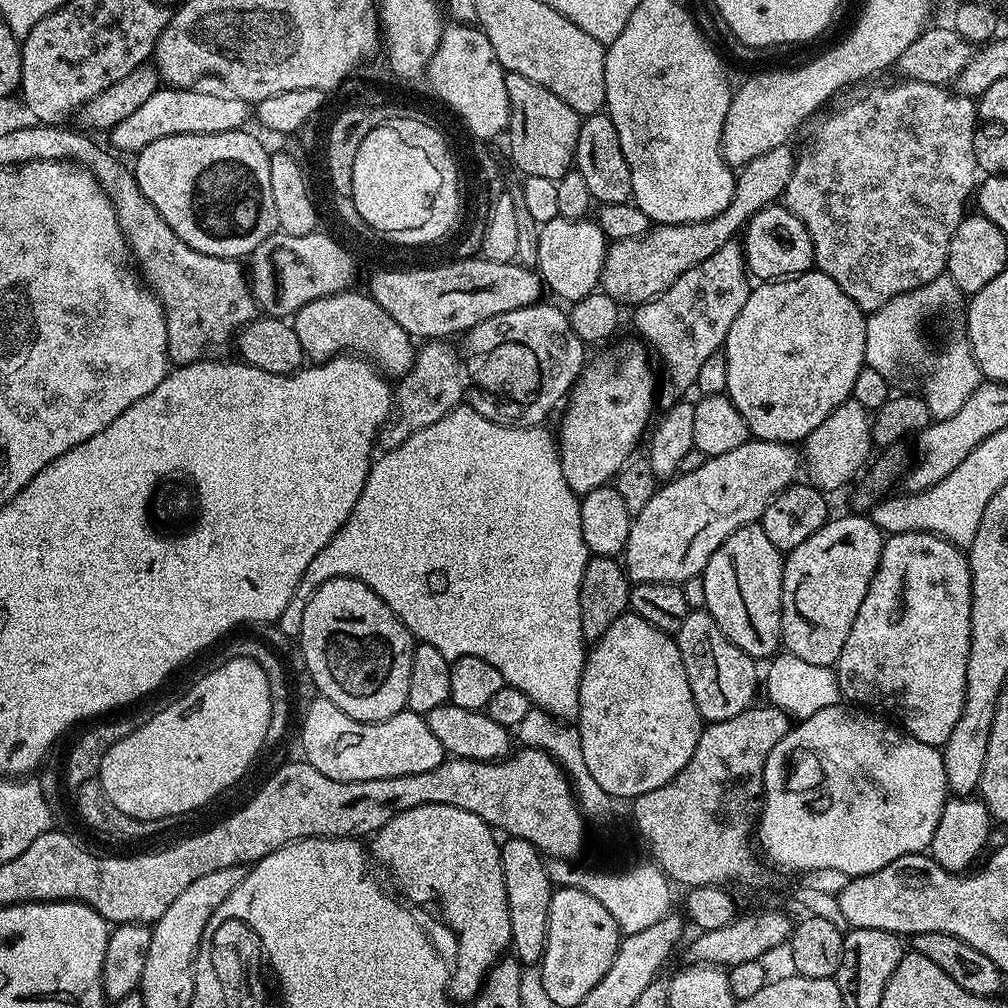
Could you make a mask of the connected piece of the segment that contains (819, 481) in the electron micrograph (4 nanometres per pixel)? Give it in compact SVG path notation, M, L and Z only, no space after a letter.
M849 398L830 414L830 418L826 418L826 422L822 422L822 426L818 426L818 430L814 430L803 440L802 460L806 465L806 476L808 472L807 479L815 487L831 494L835 488L840 488L855 478L856 471L869 463L868 455L872 451L874 445L869 409Z

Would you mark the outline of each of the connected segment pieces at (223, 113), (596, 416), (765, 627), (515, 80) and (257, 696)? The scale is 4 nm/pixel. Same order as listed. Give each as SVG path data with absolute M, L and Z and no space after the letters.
M161 86L130 118L122 118L118 126L110 130L111 147L117 153L141 152L150 142L158 142L158 138L170 138L178 134L222 134L223 132L238 132L250 120L249 101L239 100L237 96L223 94L215 96L212 92L199 92L199 87L174 88Z
M635 343L626 345L616 361L589 363L563 405L564 417L560 420L560 436L558 434L560 465L566 486L570 486L578 498L615 478L633 459L636 443L645 439L653 423L652 407L656 400L658 404L658 372L654 364L652 369L645 347Z
M759 523L747 524L734 530L734 534L730 534L730 538L726 538L726 542L722 542L718 550L714 550L714 554L708 560L708 565L702 573L706 590L704 608L712 615L714 622L718 622L722 634L726 634L726 638L730 638L730 642L734 642L738 650L742 650L757 662L767 661L777 655L782 644L780 607L782 606L783 573L784 556L780 549L774 546L774 542L766 538L766 530Z
M504 72L502 82L506 86L510 106L506 137L517 170L534 178L562 179L573 167L576 158L582 117L570 110L558 94L546 90L546 86L538 86L538 82L530 82L530 78L522 78L522 74Z
M249 656L228 658L225 661L225 664L218 665L213 672L206 673L204 680L198 681L185 696L178 697L173 704L168 704L161 712L154 713L145 724L143 721L133 732L126 734L126 738L122 738L118 742L114 742L114 746L110 746L106 758L102 758L98 779L106 798L110 798L110 802L114 802L114 806L118 806L118 810L122 810L122 814L130 814L139 820L164 822L167 821L167 816L178 815L180 808L198 808L204 800L211 798L212 792L218 796L227 788L234 787L247 774L248 767L256 760L256 755L265 751L264 739L266 738L266 730L270 726L270 710L272 709L270 682L266 682L266 674L262 670L262 666L258 666L258 662L254 662Z

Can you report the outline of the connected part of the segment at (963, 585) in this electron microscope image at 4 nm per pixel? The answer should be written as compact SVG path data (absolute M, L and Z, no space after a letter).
M894 532L885 539L882 556L878 568L874 570L874 578L870 582L870 590L866 590L866 598L862 598L862 606L858 606L858 618L854 618L854 626L850 626L850 638L846 638L846 646L842 646L842 654L836 659L834 671L838 678L841 697L856 706L868 710L889 712L897 716L899 727L909 736L918 738L918 742L926 742L930 746L940 748L949 738L958 718L964 709L966 694L966 662L970 654L970 606L972 605L972 575L965 549L951 544L943 536L935 536L933 532Z

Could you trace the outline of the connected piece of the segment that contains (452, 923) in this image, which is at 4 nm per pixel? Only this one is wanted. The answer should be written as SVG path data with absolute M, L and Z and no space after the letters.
M419 804L414 806L414 810L392 816L386 826L374 833L370 843L371 859L377 865L380 863L382 867L392 871L393 878L400 883L401 890L410 899L417 900L420 904L437 904L440 907L445 922L456 935L456 968L454 964L450 972L450 996L456 1002L471 1001L480 992L490 969L509 951L512 942L510 910L506 898L506 882L502 878L497 833L486 822L482 822L478 814L470 814L470 810L445 804Z

